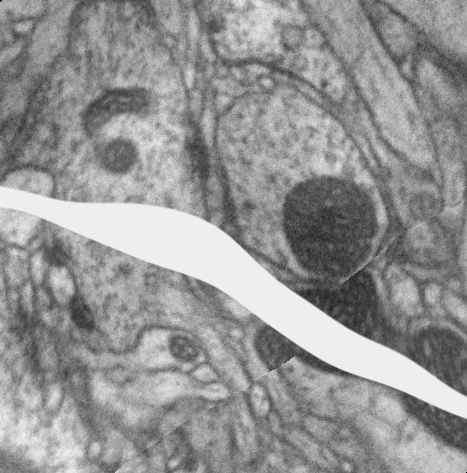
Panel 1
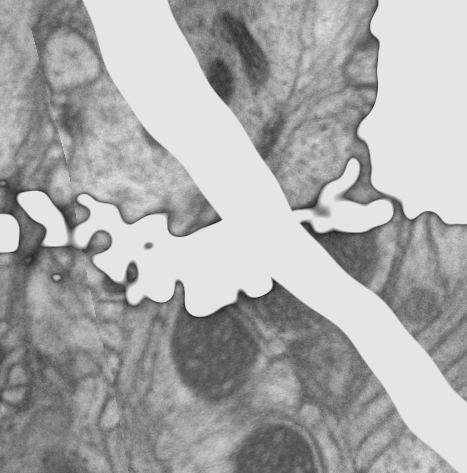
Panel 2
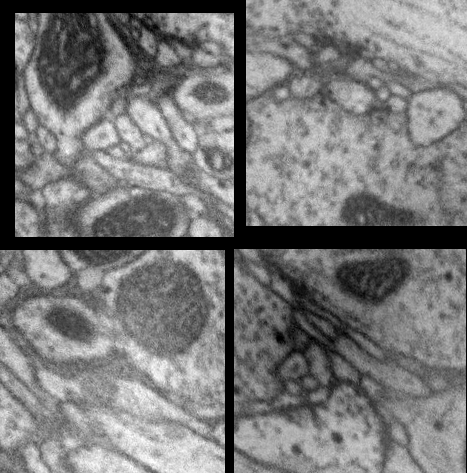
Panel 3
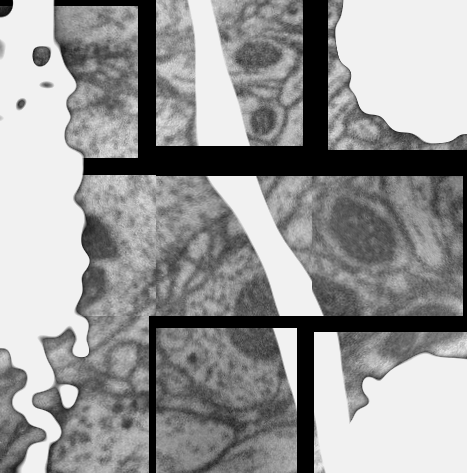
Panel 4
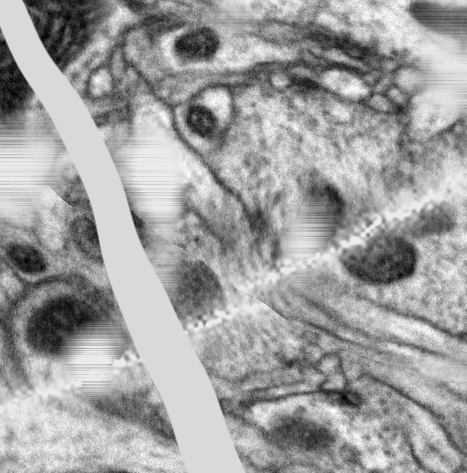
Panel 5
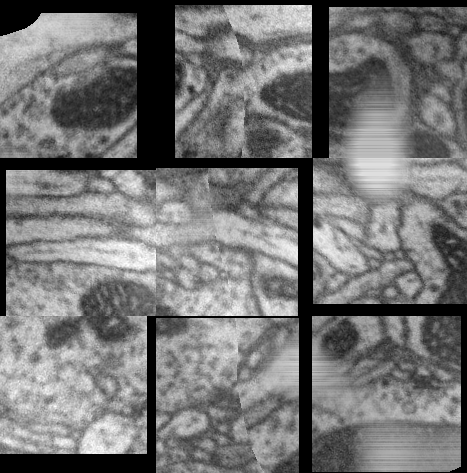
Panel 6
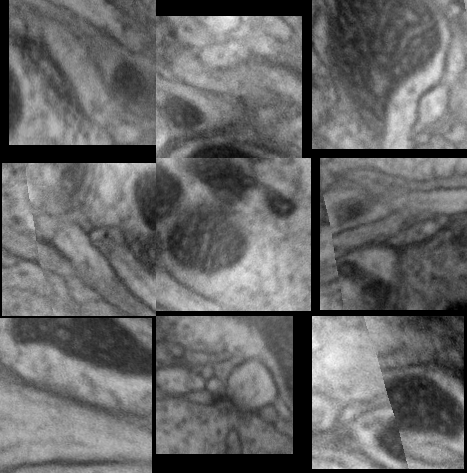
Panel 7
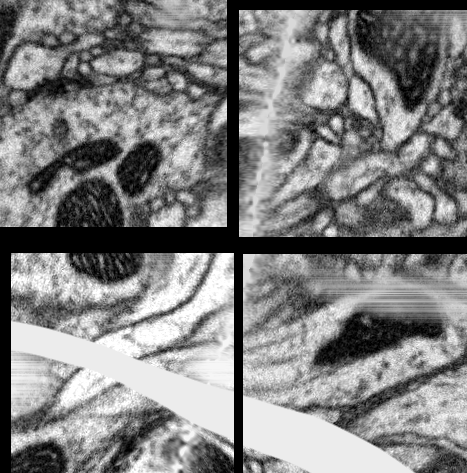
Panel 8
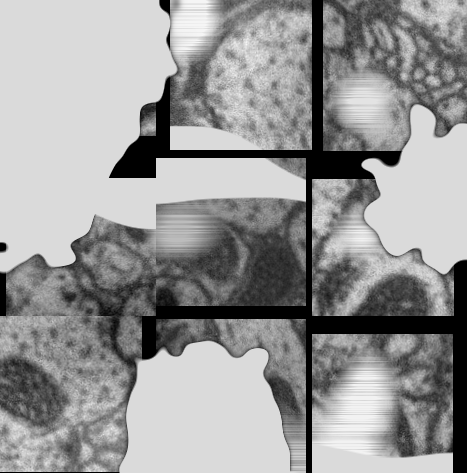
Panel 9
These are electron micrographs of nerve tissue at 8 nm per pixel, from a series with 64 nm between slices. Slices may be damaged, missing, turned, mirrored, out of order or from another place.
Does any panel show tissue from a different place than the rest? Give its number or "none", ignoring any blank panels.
9

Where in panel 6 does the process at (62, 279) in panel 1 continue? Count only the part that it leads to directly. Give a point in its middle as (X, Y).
(187, 422)

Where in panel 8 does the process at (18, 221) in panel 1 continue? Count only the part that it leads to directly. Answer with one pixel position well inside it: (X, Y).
(34, 66)

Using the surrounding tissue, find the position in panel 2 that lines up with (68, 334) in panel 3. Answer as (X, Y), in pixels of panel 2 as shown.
(336, 359)

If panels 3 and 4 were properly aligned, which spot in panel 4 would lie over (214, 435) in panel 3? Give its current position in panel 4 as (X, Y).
(230, 437)

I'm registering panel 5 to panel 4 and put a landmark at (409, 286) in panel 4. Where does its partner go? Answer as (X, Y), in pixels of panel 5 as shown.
(83, 282)

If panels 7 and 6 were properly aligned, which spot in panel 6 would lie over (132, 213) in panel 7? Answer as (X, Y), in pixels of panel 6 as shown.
(189, 310)

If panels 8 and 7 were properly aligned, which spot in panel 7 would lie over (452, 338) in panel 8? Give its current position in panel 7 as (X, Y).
(8, 343)

